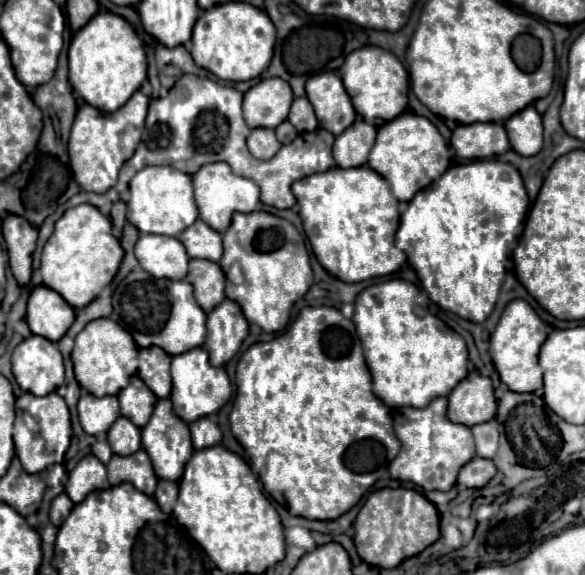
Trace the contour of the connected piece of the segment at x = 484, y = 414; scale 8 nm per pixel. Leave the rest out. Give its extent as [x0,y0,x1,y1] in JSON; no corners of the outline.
[449,373,497,425]

